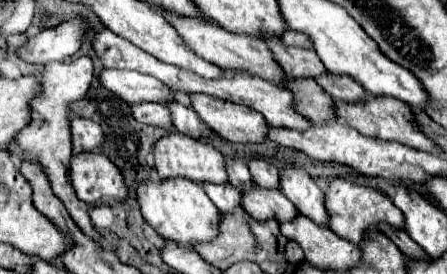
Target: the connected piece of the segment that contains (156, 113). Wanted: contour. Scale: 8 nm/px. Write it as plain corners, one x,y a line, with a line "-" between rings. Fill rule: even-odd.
137,103
131,105
131,115
133,119
137,119
139,123
147,123
147,125
157,125
157,127
169,127
169,109
165,109
165,105
161,103

